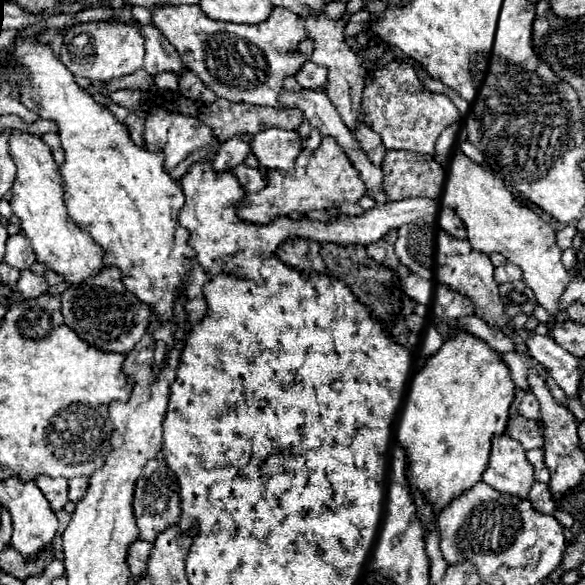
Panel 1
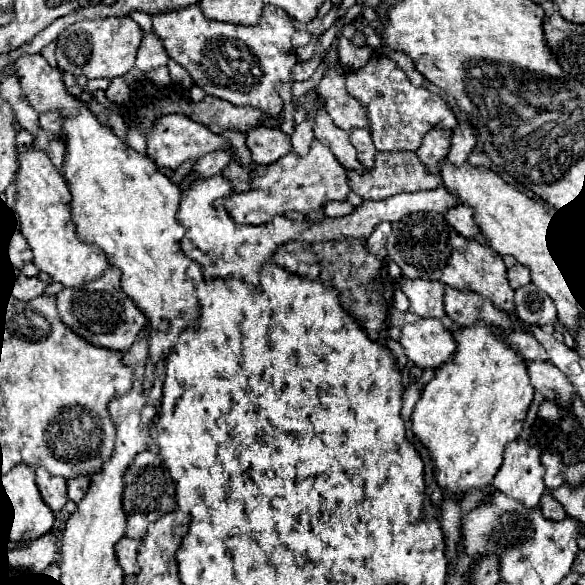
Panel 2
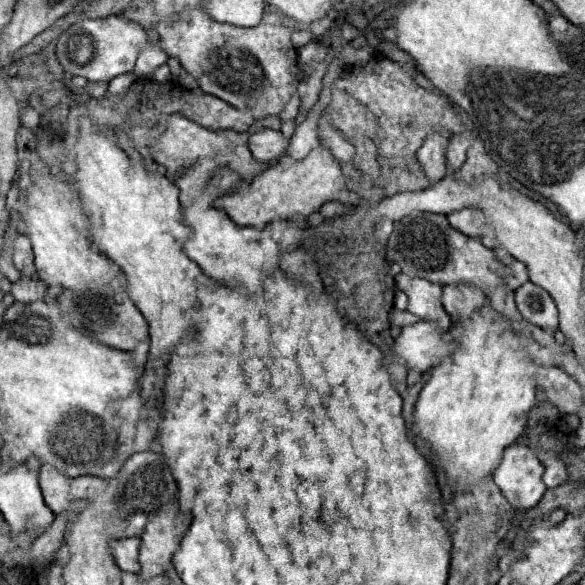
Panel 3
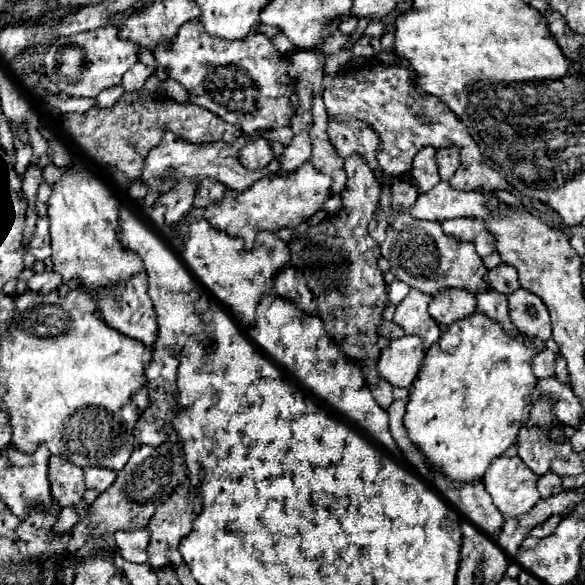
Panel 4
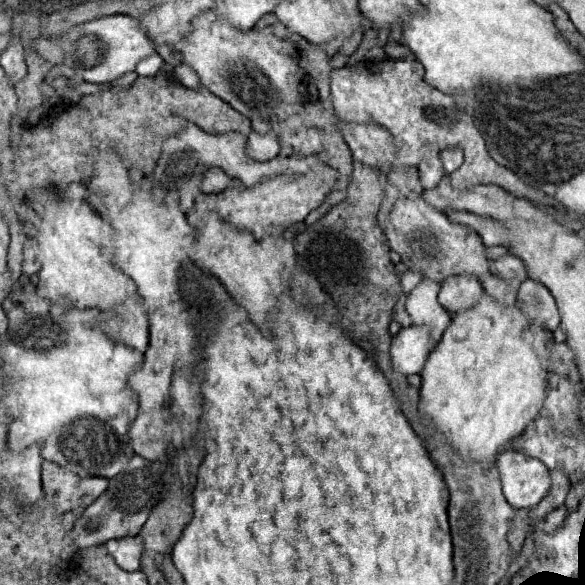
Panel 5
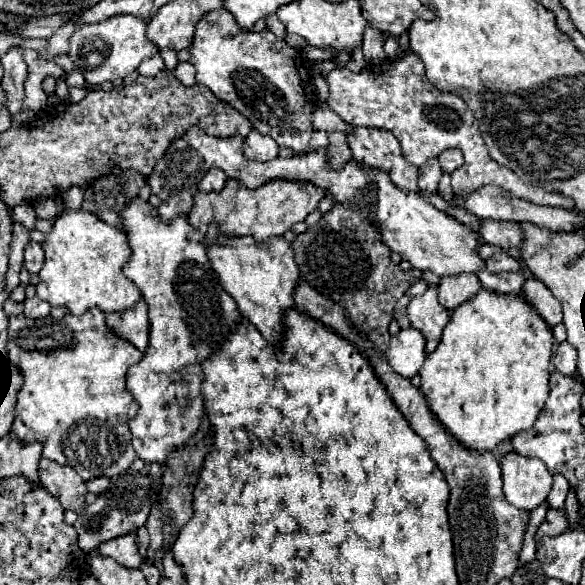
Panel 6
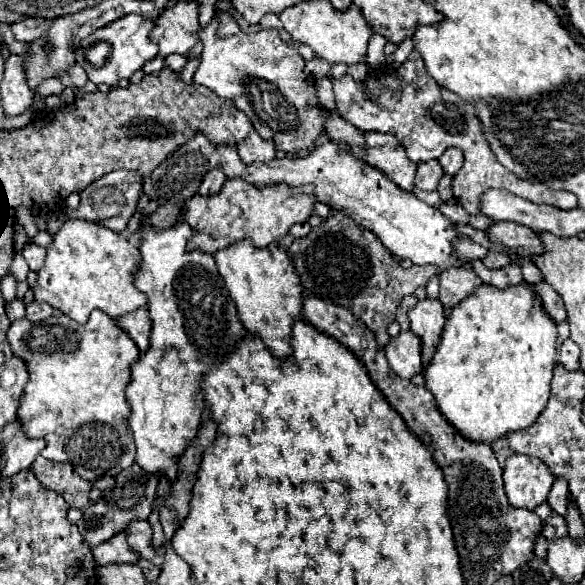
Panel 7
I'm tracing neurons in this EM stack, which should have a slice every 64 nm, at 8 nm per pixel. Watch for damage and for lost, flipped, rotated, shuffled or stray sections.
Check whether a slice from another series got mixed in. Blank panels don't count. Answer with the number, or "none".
none

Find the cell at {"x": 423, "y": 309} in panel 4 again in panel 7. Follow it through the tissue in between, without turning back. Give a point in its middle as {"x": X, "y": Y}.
{"x": 428, "y": 319}

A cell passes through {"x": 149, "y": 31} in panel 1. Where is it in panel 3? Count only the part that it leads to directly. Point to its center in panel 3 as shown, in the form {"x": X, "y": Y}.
{"x": 154, "y": 56}

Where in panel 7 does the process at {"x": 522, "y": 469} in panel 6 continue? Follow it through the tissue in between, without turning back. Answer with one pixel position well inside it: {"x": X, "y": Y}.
{"x": 528, "y": 482}

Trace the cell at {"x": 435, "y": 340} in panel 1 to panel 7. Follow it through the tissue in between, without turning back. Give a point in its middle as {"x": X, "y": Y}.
{"x": 404, "y": 355}

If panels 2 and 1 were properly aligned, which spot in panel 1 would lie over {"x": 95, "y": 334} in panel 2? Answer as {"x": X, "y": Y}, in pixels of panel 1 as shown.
{"x": 102, "y": 336}

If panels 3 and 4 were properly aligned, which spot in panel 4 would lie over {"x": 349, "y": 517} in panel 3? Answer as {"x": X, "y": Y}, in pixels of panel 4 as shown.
{"x": 360, "y": 505}

